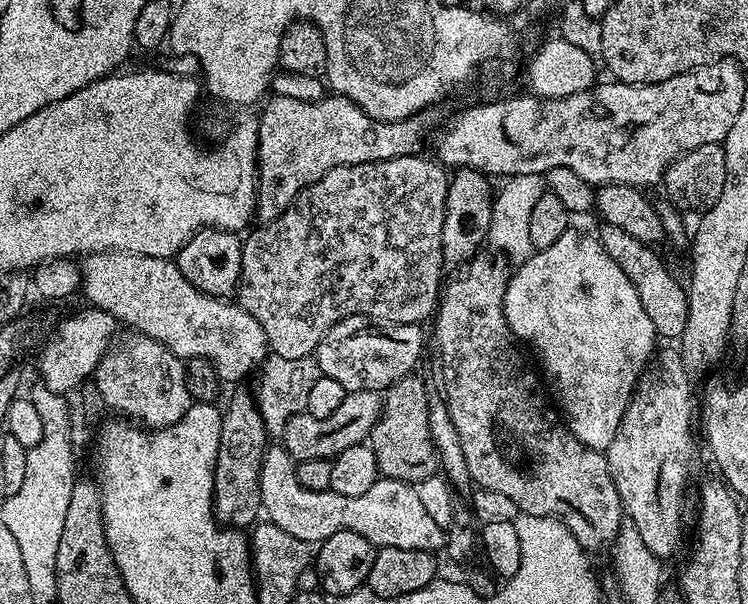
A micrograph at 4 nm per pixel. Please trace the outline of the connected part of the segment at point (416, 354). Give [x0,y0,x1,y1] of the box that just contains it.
[314,318,424,392]

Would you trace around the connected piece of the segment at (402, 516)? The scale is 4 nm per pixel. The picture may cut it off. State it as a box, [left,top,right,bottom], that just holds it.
[260,446,446,554]

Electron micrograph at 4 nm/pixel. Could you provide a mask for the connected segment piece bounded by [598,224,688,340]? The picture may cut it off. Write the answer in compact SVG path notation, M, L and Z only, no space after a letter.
M604 224L600 228L600 232L598 231L600 244L610 258L614 258L618 262L623 273L635 286L639 301L642 302L644 311L649 315L657 335L662 338L663 336L672 338L672 340L679 339L688 324L688 294L685 287L683 290L679 282L674 280L663 260L654 252L656 250L651 245L642 243L633 235L626 234L621 227L613 224Z

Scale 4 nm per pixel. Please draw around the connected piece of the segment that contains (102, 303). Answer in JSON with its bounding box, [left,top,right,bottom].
[82,250,267,381]

